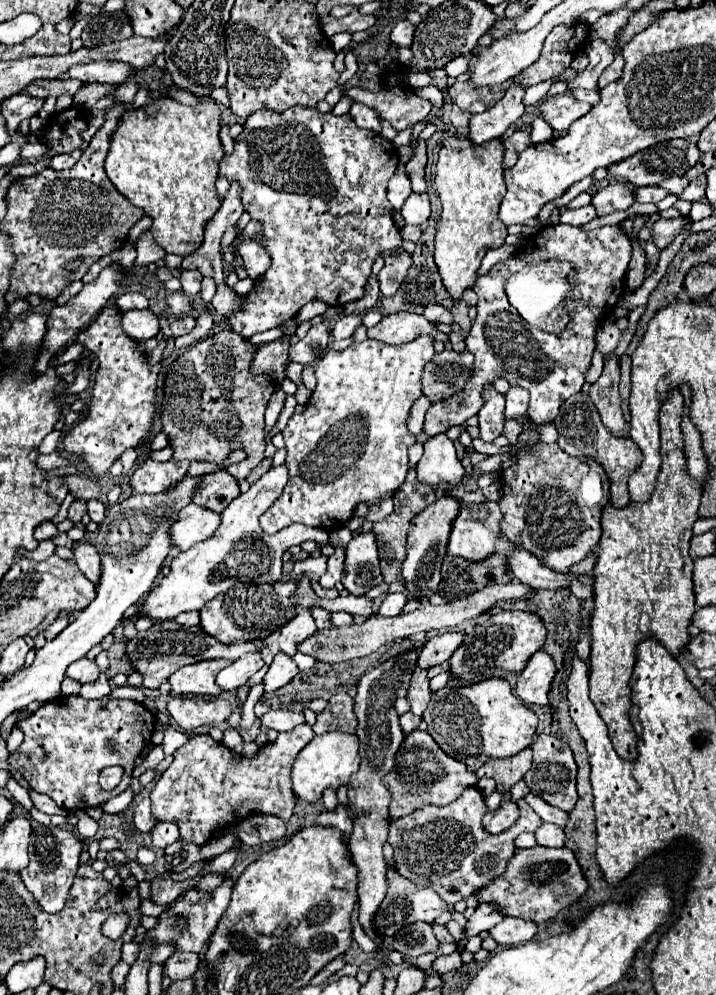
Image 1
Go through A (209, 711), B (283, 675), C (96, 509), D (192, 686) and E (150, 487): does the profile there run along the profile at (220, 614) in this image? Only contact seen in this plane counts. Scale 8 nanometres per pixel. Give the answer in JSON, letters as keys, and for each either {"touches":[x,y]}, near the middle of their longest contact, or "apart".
{"A":"apart","B":"apart","C":"apart","D":"apart","E":"apart"}

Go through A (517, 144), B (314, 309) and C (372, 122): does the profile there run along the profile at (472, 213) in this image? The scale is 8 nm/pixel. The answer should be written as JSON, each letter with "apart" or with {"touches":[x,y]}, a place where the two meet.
{"A":{"touches":[502,155]},"B":"apart","C":"apart"}

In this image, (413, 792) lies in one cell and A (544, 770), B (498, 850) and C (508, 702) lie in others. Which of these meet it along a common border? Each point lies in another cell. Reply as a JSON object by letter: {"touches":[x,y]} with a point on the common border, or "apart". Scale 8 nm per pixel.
{"A":"apart","B":{"touches":[434,805]},"C":{"touches":[447,753]}}

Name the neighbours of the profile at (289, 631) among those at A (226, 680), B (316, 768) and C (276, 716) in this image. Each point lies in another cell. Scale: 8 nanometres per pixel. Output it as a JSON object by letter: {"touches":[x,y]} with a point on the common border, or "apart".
{"A":{"touches":[261,657]},"B":"apart","C":"apart"}

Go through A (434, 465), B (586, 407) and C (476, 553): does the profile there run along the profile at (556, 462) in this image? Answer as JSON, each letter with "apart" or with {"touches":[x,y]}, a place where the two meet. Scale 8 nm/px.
{"A":"apart","B":{"touches":[595,463]},"C":{"touches":[502,517]}}

